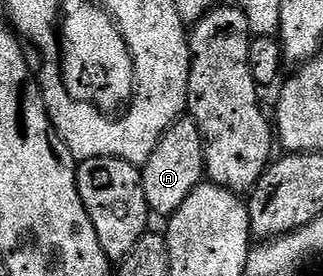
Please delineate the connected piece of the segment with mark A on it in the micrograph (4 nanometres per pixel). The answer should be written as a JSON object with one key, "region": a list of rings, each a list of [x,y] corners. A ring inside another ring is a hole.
{"region":[[[181,117],[164,132],[158,141],[150,161],[142,164],[140,184],[146,197],[146,205],[153,216],[171,217],[194,189],[205,182],[204,139],[198,125],[191,117]]]}

